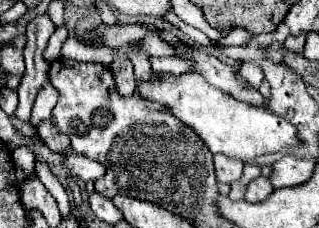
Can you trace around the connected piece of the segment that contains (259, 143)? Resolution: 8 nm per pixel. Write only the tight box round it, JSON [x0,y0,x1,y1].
[135,51,301,163]

